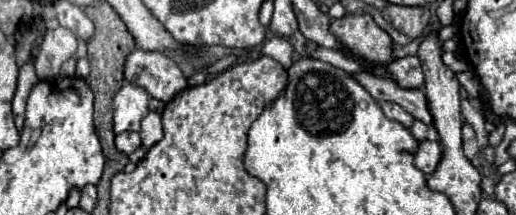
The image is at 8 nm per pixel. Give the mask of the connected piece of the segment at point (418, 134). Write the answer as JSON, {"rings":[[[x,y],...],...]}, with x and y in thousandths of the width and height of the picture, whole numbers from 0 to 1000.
{"rings":[[[814,558],[802,567],[802,586],[795,595],[795,614],[798,614],[798,633],[802,633],[810,660],[818,660],[818,651],[841,651],[841,660],[849,660],[849,651],[853,651],[845,595],[841,595],[841,586],[829,586],[829,577],[814,567]]]}

